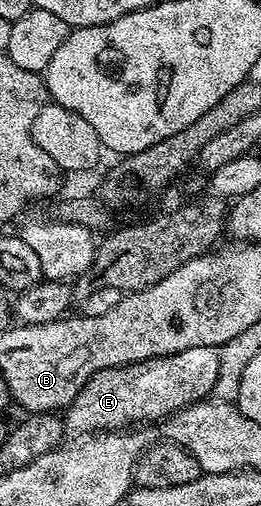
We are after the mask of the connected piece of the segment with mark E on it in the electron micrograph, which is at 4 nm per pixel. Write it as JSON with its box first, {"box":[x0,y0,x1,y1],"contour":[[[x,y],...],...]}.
{"box":[64,348,220,434],"contour":[[[193,348],[176,354],[148,358],[144,362],[116,366],[92,374],[92,378],[76,394],[64,412],[67,429],[78,434],[99,430],[126,430],[137,420],[165,421],[189,404],[197,404],[209,397],[220,374],[217,348]]]}

